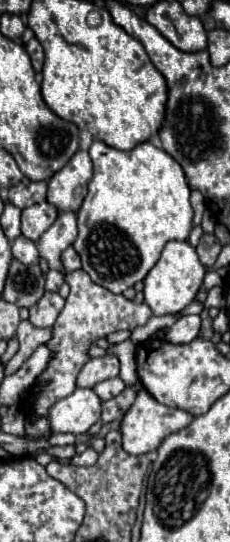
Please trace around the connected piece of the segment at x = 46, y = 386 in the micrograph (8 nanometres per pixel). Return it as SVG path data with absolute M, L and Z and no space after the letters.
M72 271L66 275L66 283L70 285L70 295L66 297L64 309L60 311L54 327L52 337L46 343L46 347L52 353L52 359L48 361L48 367L36 377L36 383L32 387L32 413L38 417L48 417L48 409L74 393L76 389L76 375L84 367L84 363L90 359L88 349L94 345L96 339L102 339L114 331L120 329L134 329L138 327L138 303L132 299L126 299L124 295L114 295L102 285L96 285L86 271Z

